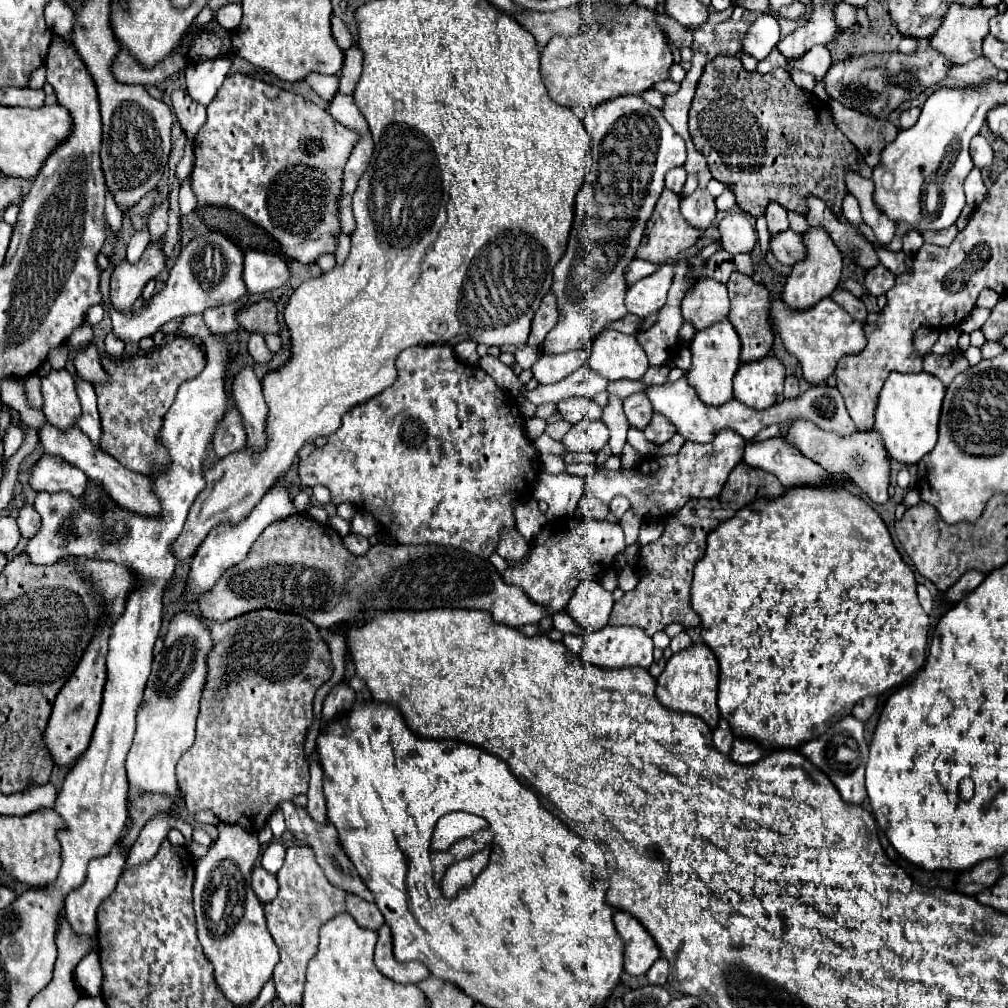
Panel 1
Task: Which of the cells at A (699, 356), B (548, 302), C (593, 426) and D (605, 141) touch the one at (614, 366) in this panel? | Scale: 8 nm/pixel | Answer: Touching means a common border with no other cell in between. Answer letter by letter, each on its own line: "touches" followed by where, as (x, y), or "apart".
A: apart
B: apart
C: apart
D: touches (593, 337)

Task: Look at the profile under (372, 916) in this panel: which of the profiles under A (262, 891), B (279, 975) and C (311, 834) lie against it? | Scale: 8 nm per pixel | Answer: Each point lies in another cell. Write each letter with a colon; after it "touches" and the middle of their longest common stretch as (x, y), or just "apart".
A: apart
B: touches (345, 902)
C: touches (361, 897)

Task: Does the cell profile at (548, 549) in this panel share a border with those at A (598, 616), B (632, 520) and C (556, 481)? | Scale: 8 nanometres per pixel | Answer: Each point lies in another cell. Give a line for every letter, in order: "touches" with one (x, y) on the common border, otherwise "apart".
A: touches (574, 590)
B: touches (623, 532)
C: touches (561, 517)

